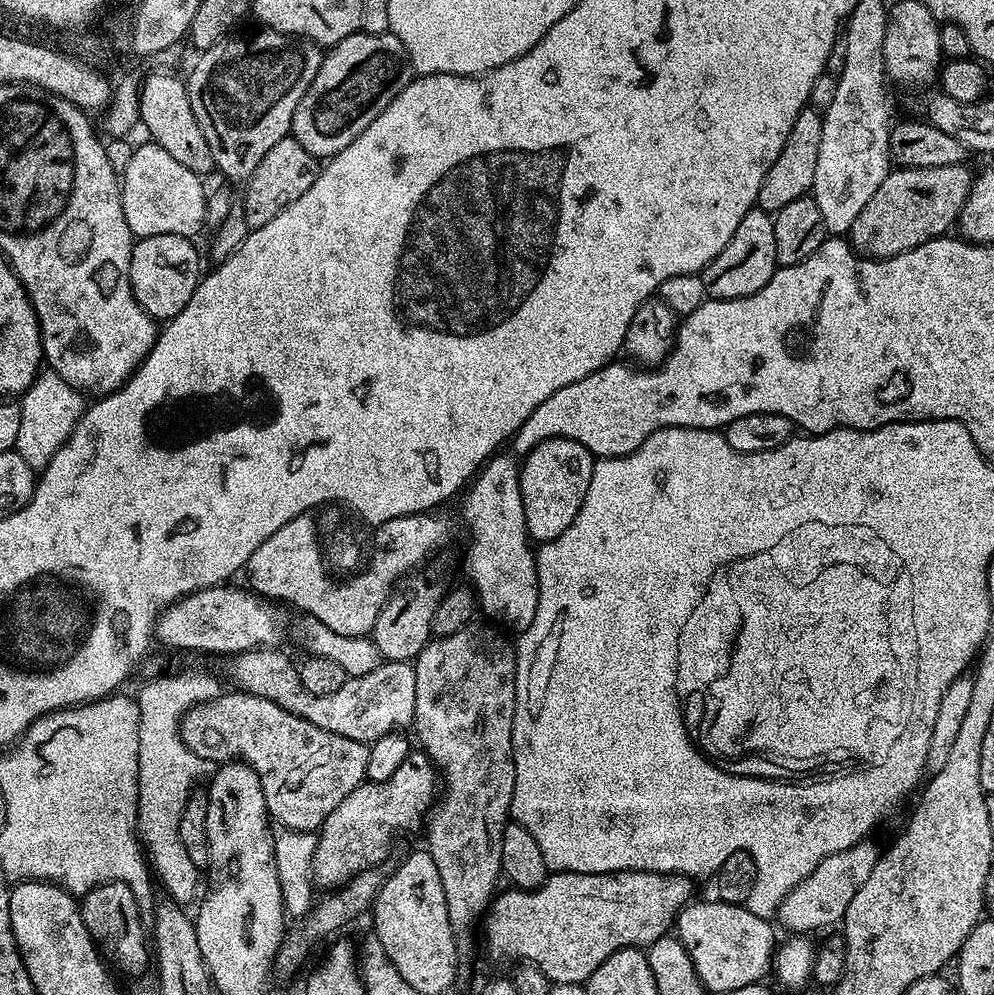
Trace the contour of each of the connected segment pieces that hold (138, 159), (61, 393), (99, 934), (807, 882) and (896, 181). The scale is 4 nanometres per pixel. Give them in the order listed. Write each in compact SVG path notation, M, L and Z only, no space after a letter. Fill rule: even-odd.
M145 142L137 143L129 165L122 175L120 201L126 226L130 226L133 237L153 236L154 234L178 234L195 237L195 232L205 227L204 201L205 181L196 173L186 170L182 162L166 154L162 146Z
M51 370L37 375L36 381L19 397L20 421L15 451L34 470L43 470L50 458L70 438L86 407L85 397Z
M113 880L99 884L97 888L82 897L78 904L78 911L101 957L117 973L125 972L128 976L136 976L134 978L145 975L144 967L147 964L149 967L150 964L150 944L146 939L145 921L144 924L140 921L142 905L134 898L130 886Z
M861 842L842 850L838 854L828 856L820 860L815 870L798 886L786 894L784 901L780 903L780 909L776 911L775 919L792 934L813 934L819 928L828 928L831 924L839 925L846 914L846 906L858 894L858 886L870 878L870 870L876 865L878 859L878 848L872 842Z
M967 163L955 164L954 166L930 166L929 168L901 168L897 167L895 170L889 171L888 176L882 182L882 186L878 186L878 190L874 190L874 198L870 198L870 202L866 202L866 206L862 210L862 214L858 214L858 218L854 218L854 226L850 226L850 230L846 234L853 248L862 256L869 257L873 260L886 260L889 256L897 256L903 252L914 250L918 246L922 246L927 240L937 240L940 236L945 235L949 231L948 228L957 223L960 219L960 211L966 202L966 198L972 189L972 182L974 179L973 169L968 169Z

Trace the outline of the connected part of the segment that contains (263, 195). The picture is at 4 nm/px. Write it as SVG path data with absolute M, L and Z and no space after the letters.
M291 135L283 136L270 150L254 170L254 174L246 182L248 188L244 192L244 220L249 229L266 226L290 202L302 198L310 186L314 186L318 171L317 157L311 156Z

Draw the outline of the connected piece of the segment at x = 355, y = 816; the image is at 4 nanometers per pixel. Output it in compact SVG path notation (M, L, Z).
M420 750L409 751L402 766L381 784L365 782L350 790L350 794L330 810L323 828L319 829L312 859L313 885L317 889L339 890L359 872L380 866L399 832L412 832L425 823L437 792L436 766Z

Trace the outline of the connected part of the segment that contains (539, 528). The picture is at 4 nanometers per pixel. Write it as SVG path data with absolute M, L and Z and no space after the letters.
M550 438L536 444L532 451L523 457L518 468L518 504L524 514L524 524L528 527L528 535L533 541L543 542L558 538L574 522L578 510L584 505L586 490L590 490L592 452L576 440L570 438Z

